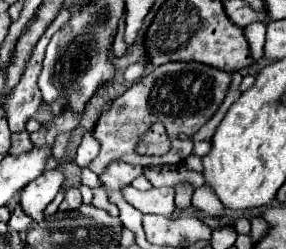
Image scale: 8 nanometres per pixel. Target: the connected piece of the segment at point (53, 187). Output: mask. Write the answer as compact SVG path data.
M52 169L52 171L44 171L38 177L38 181L32 181L30 185L26 185L26 189L22 189L22 193L20 193L20 207L22 207L22 211L28 217L32 217L34 221L42 221L46 205L60 191L62 179L64 179L62 173Z

